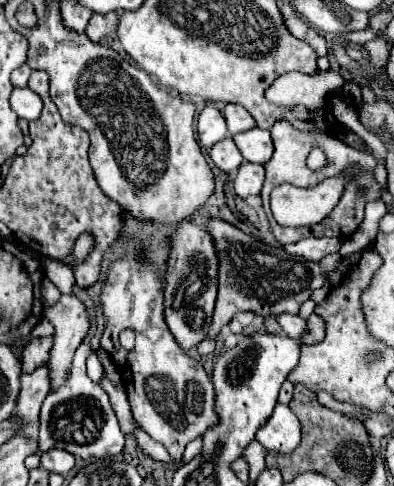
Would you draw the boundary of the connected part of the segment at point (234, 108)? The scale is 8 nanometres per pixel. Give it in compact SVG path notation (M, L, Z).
M226 104L224 116L226 116L226 122L228 122L228 132L230 134L246 132L246 130L256 126L252 114L244 106L240 106L240 104Z

